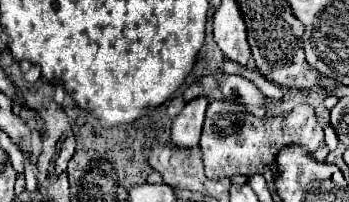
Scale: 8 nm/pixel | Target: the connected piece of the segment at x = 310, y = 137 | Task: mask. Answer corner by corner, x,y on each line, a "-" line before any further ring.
212,101
208,105
200,137
200,149
204,151
206,175
210,179
232,177
238,173
252,177
256,173
262,173
264,165
270,165
270,169
276,171
274,157
278,149
288,145
302,145
310,153
316,151
318,147
324,147
324,133
314,115
314,107
298,105
288,117
258,119
252,113
248,113
246,107
240,107
240,103

